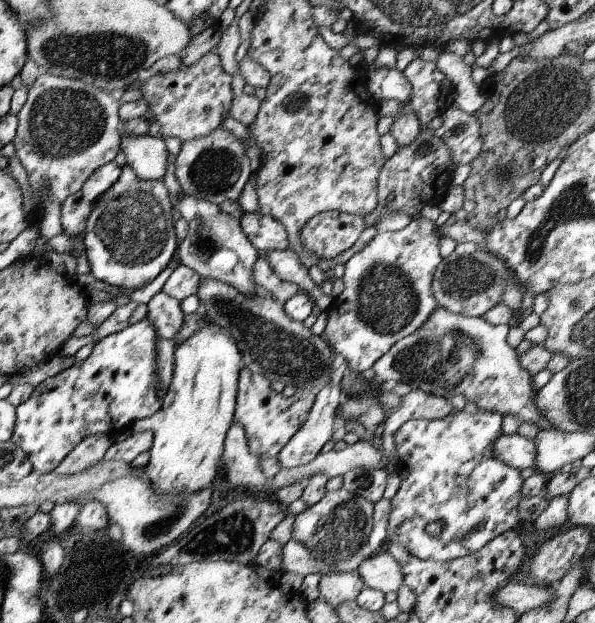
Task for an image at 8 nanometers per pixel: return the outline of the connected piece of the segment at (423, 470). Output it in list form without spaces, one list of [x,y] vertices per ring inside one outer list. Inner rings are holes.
[[[478,410],[474,414],[456,412],[442,420],[408,420],[398,428],[394,434],[396,456],[400,462],[396,472],[402,478],[402,486],[390,500],[390,514],[386,520],[388,544],[400,544],[420,560],[448,562],[472,556],[504,530],[520,528],[518,504],[522,500],[520,488],[524,480],[518,474],[520,470],[506,466],[492,454],[492,442],[502,434],[500,422],[502,416],[498,412]],[[434,520],[442,522],[442,534],[438,538],[430,538],[424,532],[424,526]]]

